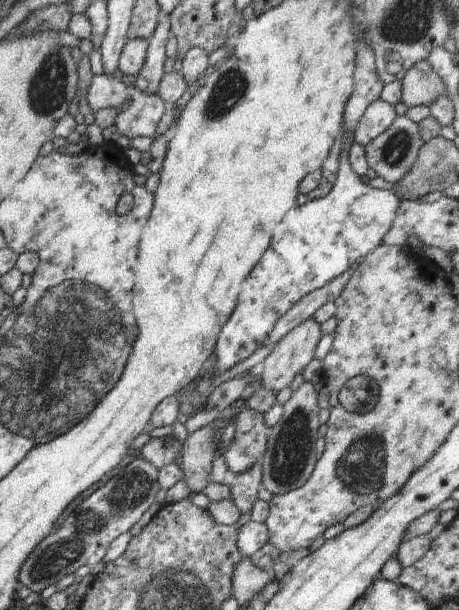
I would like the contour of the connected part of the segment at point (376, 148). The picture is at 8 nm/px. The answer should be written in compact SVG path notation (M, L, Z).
M397 115L386 132L368 142L366 162L378 177L394 185L414 168L423 144L419 124Z

